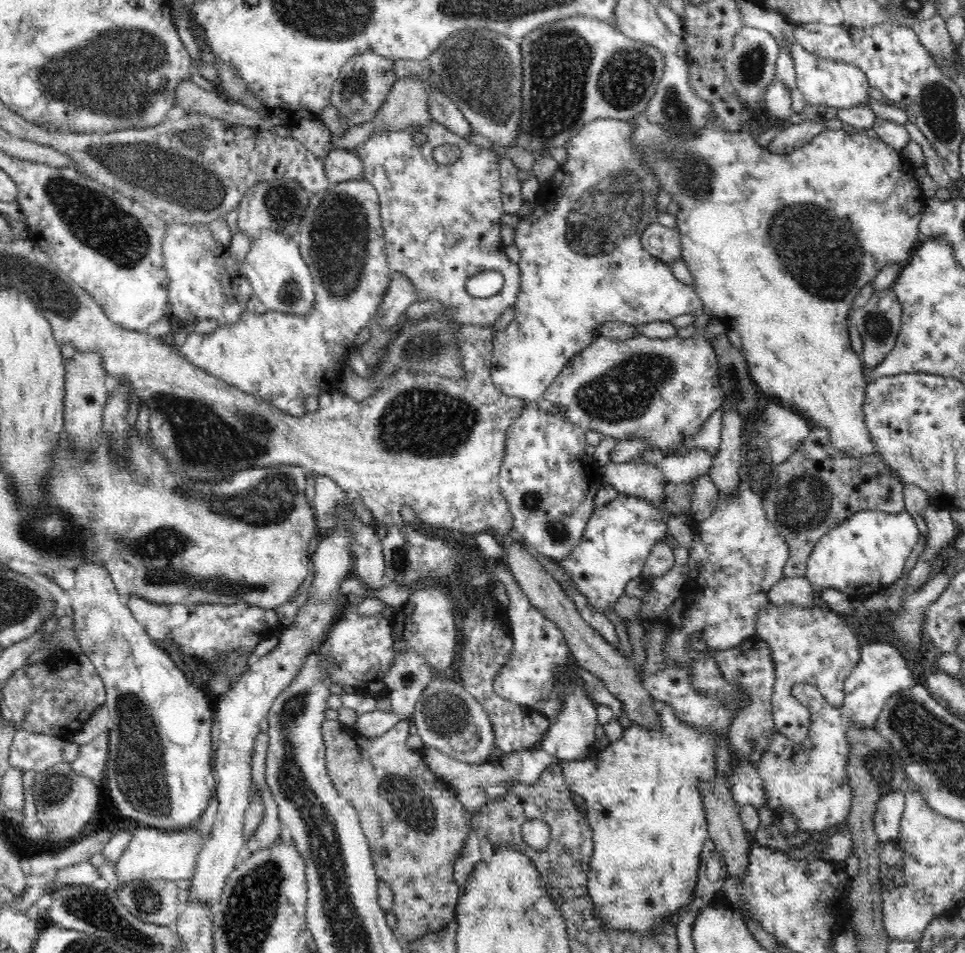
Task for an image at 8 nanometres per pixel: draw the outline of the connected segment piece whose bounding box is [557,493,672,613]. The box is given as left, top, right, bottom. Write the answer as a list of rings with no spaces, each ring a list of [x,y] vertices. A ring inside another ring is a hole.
[[[619,493],[614,500],[593,512],[580,542],[570,551],[569,557],[557,561],[557,564],[569,574],[575,589],[588,599],[594,611],[605,613],[613,610],[618,598],[626,595],[628,582],[642,575],[654,545],[660,540],[666,542],[670,515],[671,511],[665,506],[656,508],[644,498]]]

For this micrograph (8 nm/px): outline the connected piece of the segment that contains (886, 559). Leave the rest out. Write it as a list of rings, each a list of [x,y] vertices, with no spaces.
[[[906,509],[894,514],[882,510],[854,513],[828,530],[816,543],[807,560],[806,578],[818,594],[832,587],[848,595],[852,601],[864,601],[901,577],[919,536],[916,521]]]

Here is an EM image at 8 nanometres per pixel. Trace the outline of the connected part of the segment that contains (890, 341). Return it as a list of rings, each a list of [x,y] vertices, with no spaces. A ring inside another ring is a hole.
[[[893,287],[876,290],[866,306],[851,308],[849,318],[862,337],[863,349],[860,357],[866,367],[871,369],[879,365],[894,350],[901,331],[901,316],[902,307]]]

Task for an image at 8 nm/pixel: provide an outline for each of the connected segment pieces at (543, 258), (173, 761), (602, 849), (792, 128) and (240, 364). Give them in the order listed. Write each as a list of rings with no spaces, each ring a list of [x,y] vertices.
[[[599,119],[588,122],[576,137],[573,137],[564,146],[568,152],[568,161],[560,164],[560,170],[564,172],[564,182],[556,190],[556,204],[554,206],[544,206],[542,212],[532,211],[528,216],[518,223],[515,230],[515,242],[513,247],[521,254],[519,268],[521,274],[520,292],[514,304],[514,318],[504,326],[503,330],[495,333],[493,340],[493,354],[491,358],[491,377],[496,389],[506,397],[515,397],[526,403],[536,401],[543,397],[544,391],[552,384],[552,381],[561,373],[566,363],[585,346],[588,346],[596,337],[601,335],[599,326],[610,321],[618,321],[632,326],[648,324],[650,322],[666,322],[684,316],[684,314],[694,314],[696,317],[706,311],[706,307],[697,295],[697,292],[688,284],[681,283],[674,277],[669,264],[665,264],[651,256],[646,249],[640,246],[640,240],[644,229],[649,224],[656,223],[661,214],[656,211],[656,199],[661,190],[660,183],[650,174],[650,168],[642,164],[640,156],[634,151],[632,145],[632,126],[628,121],[618,121],[615,119]]]
[[[82,562],[74,575],[75,585],[67,590],[73,601],[74,635],[104,683],[105,705],[109,710],[109,758],[105,776],[110,798],[120,812],[118,818],[122,816],[136,825],[167,831],[197,826],[217,785],[212,768],[214,703],[202,689],[192,686],[170,655],[158,648],[146,628],[134,619],[130,608],[120,602],[121,597],[103,562]]]
[[[653,699],[653,707],[657,714],[658,723],[655,727],[642,727],[638,723],[631,723],[628,728],[623,728],[624,733],[620,740],[616,742],[609,742],[608,746],[602,750],[602,752],[594,752],[592,758],[585,758],[584,760],[567,760],[563,761],[559,758],[553,757],[546,753],[543,749],[537,747],[528,750],[522,750],[510,754],[501,753],[497,750],[488,758],[486,764],[468,764],[466,762],[460,762],[451,756],[442,753],[438,749],[423,747],[421,754],[423,756],[428,770],[431,770],[438,778],[449,784],[452,789],[464,790],[464,788],[472,788],[472,786],[496,786],[501,782],[514,782],[517,784],[524,784],[526,786],[534,785],[535,782],[540,780],[541,776],[555,768],[560,768],[564,773],[565,781],[568,783],[570,790],[573,794],[582,796],[585,800],[582,806],[585,812],[587,821],[591,824],[593,830],[593,855],[590,861],[590,870],[588,873],[588,894],[596,907],[596,913],[600,917],[602,924],[607,928],[612,927],[613,929],[628,929],[632,933],[638,933],[640,935],[655,935],[657,926],[664,920],[670,919],[675,924],[677,920],[677,914],[680,909],[683,909],[687,904],[693,901],[695,894],[696,884],[702,877],[701,867],[701,854],[705,843],[705,840],[709,837],[708,821],[706,820],[706,811],[702,804],[702,795],[699,794],[698,786],[704,784],[704,782],[712,782],[717,777],[716,774],[716,750],[717,743],[721,740],[721,736],[717,736],[715,732],[712,732],[710,736],[705,734],[702,729],[696,729],[694,725],[688,725],[684,721],[680,721],[680,717],[674,713],[674,709],[660,700]]]
[[[831,119],[820,126],[808,120],[799,124],[787,124],[784,129],[776,133],[776,137],[770,142],[768,148],[774,154],[790,154],[790,152],[805,146],[806,142],[813,140],[818,131],[841,130],[843,128],[846,128],[845,124],[837,119]]]
[[[365,178],[331,185],[329,190],[312,196],[298,231],[300,253],[315,282],[315,302],[308,316],[285,316],[270,309],[264,314],[256,314],[246,309],[237,323],[220,325],[210,334],[188,330],[184,344],[178,348],[184,359],[204,372],[296,417],[307,411],[304,402],[309,396],[319,397],[320,393],[338,388],[348,355],[355,348],[353,342],[359,330],[368,326],[371,318],[376,316],[392,273],[384,250],[380,200],[377,191]]]

